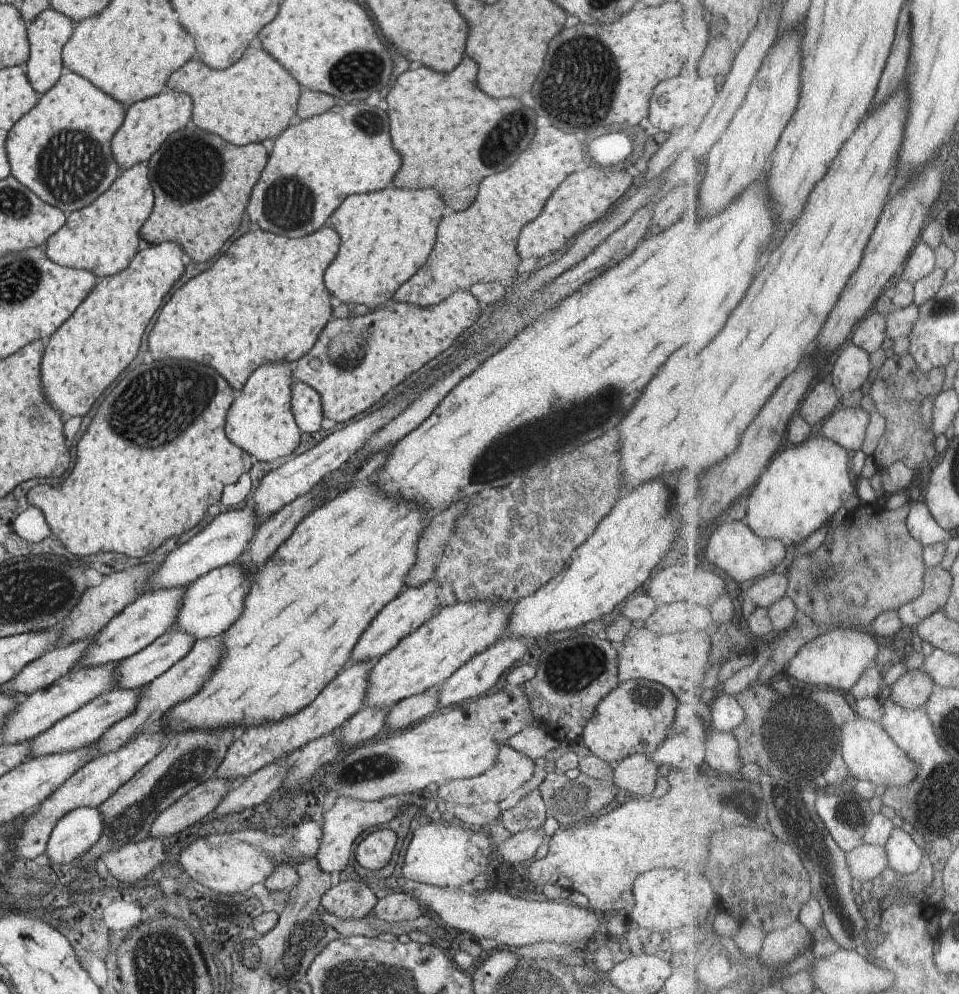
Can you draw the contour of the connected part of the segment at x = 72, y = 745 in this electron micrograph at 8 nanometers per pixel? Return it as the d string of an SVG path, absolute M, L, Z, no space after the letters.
M142 688L128 691L125 689L111 689L105 693L101 693L99 696L93 697L89 702L81 706L81 708L75 710L75 712L60 718L46 731L36 734L30 740L29 758L54 755L55 753L66 753L73 749L91 745L109 726L121 720L121 718L125 718L133 710Z

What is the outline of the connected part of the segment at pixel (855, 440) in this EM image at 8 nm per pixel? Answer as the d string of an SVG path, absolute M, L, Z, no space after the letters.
M843 406L823 422L820 433L845 448L857 451L866 443L871 419L872 414L865 408Z

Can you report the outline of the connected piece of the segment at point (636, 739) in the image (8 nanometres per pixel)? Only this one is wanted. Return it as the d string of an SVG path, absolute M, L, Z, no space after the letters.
M631 679L618 683L597 704L591 718L582 728L581 740L592 755L605 762L619 762L632 754L649 754L657 750L657 744L666 738L666 730L674 719L676 706L679 704L674 694L662 684L645 679Z

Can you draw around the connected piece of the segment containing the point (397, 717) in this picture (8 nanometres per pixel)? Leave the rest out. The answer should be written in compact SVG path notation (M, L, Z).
M429 687L421 694L397 701L386 712L384 728L393 733L406 729L407 726L414 725L430 714L434 714L437 711L436 690L437 687Z

